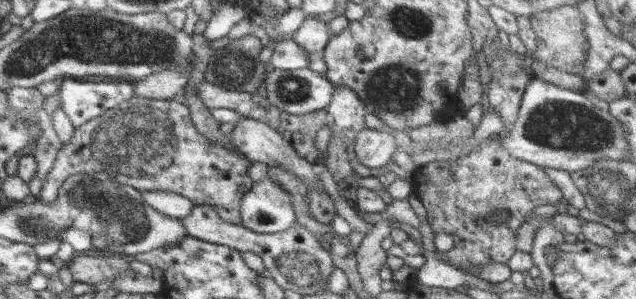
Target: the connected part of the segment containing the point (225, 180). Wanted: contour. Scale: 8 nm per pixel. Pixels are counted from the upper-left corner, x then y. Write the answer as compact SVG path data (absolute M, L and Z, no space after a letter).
M132 94L125 102L120 102L115 108L104 111L96 118L88 120L82 126L73 130L70 141L61 146L55 155L54 163L46 174L38 200L52 203L57 198L57 190L72 175L88 172L101 172L110 176L115 182L132 186L140 192L170 192L186 198L193 205L208 205L224 221L230 224L240 224L240 200L251 188L247 174L250 162L244 156L236 157L211 144L201 136L191 124L189 110L183 104L170 100L152 100Z

